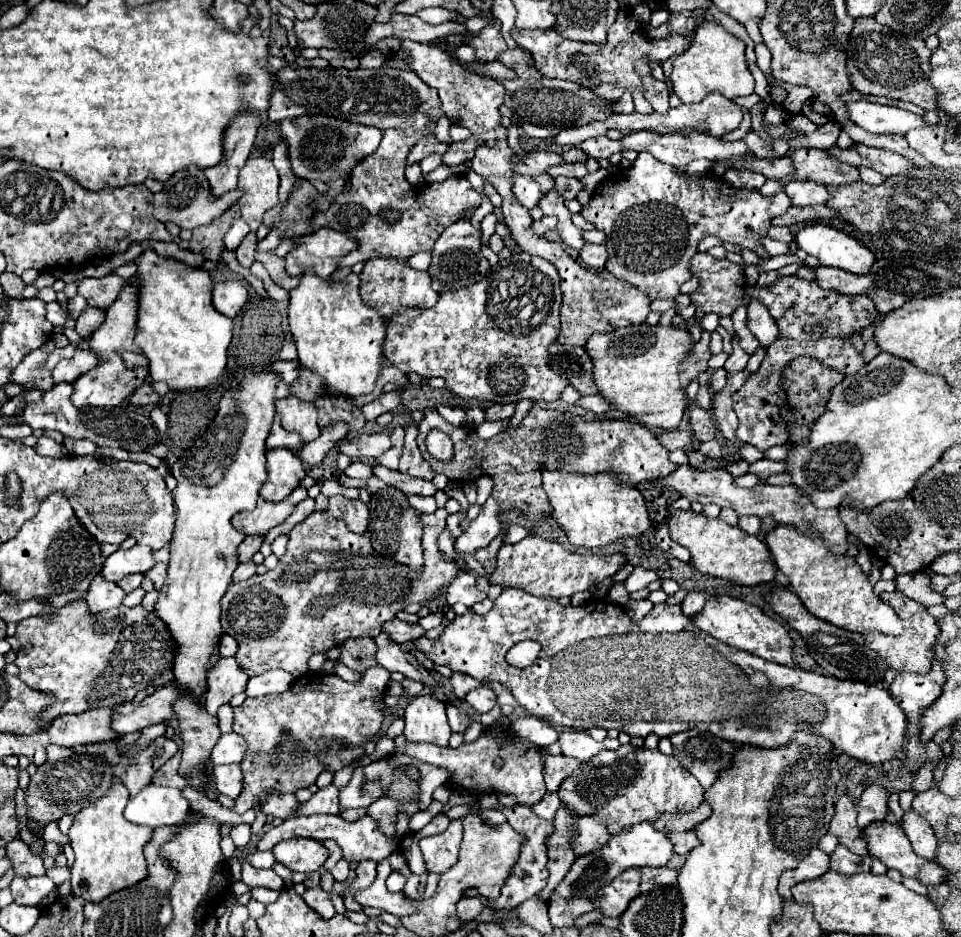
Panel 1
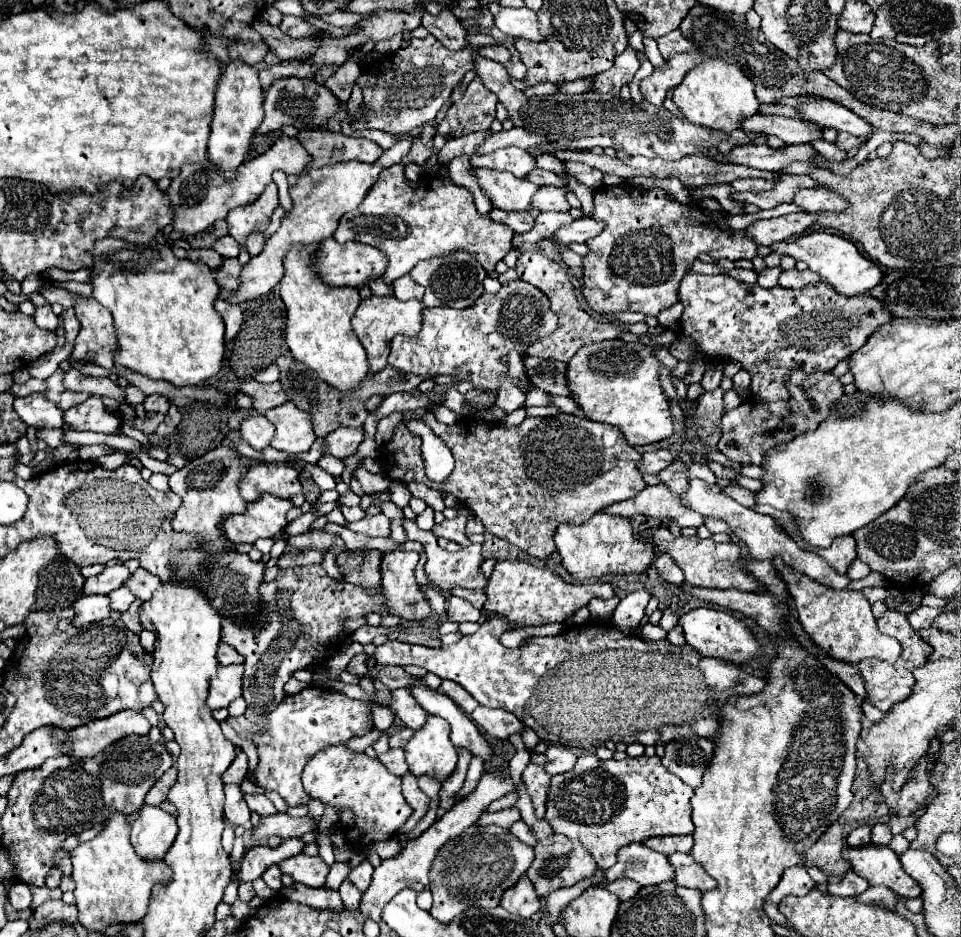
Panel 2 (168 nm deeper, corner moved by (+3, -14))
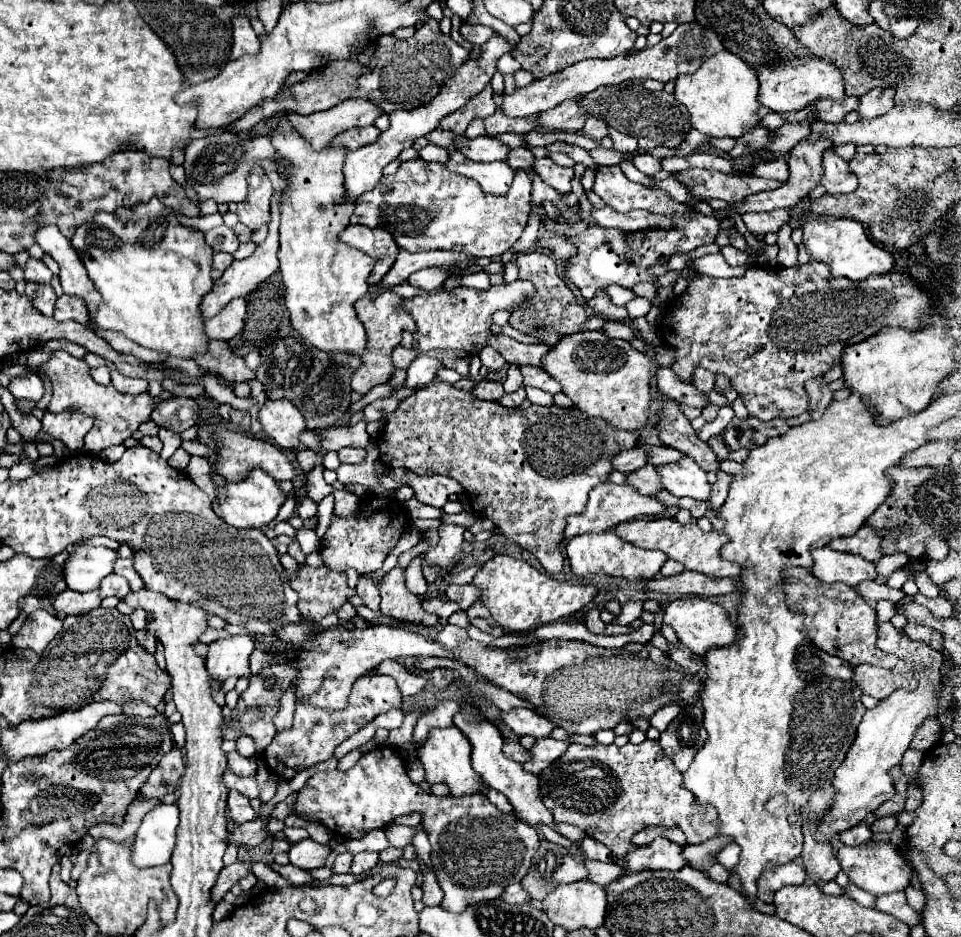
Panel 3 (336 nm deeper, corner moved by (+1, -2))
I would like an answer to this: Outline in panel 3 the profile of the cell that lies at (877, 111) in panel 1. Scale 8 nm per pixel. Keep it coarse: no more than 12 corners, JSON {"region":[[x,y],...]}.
{"region":[[821,60],[759,68],[759,102],[773,112],[845,100],[841,72]]}

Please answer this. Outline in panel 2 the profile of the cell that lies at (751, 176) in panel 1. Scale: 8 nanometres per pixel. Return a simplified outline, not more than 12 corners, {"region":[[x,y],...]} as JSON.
{"region":[[743,178],[731,182],[737,192],[761,192],[773,188],[773,180]]}

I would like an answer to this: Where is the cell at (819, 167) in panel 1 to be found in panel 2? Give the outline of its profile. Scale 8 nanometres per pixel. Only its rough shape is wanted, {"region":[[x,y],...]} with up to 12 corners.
{"region":[[781,174],[765,192],[733,192],[733,200],[775,208],[793,202],[803,188],[813,188],[809,176]]}

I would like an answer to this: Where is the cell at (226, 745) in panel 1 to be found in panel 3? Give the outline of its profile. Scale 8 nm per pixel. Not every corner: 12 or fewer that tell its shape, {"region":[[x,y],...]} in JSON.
{"region":[[237,750],[227,754],[229,768],[237,776],[253,776],[257,762]]}

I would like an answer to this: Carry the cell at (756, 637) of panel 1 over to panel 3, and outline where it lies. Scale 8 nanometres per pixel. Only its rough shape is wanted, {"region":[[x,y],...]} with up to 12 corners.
{"region":[[669,602],[663,622],[699,656],[737,638],[717,602]]}

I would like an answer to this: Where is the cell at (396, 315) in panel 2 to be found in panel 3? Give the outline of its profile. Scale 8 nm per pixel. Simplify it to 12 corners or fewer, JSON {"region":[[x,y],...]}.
{"region":[[393,290],[355,302],[367,332],[351,388],[367,394],[393,374],[391,352],[415,320]]}

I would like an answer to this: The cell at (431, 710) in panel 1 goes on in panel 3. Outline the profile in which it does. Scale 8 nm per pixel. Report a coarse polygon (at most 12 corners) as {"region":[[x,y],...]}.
{"region":[[457,726],[433,728],[417,758],[451,796],[481,792],[471,744]]}

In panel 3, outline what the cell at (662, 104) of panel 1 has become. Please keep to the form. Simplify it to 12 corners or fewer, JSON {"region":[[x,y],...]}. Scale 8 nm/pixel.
{"region":[[677,26],[657,46],[587,59],[503,96],[507,116],[629,78],[675,80],[723,50],[713,30]]}

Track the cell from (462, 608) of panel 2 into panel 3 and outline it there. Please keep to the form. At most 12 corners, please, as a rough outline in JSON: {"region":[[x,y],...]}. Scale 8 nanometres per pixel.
{"region":[[439,598],[425,600],[423,608],[449,618],[461,610],[459,604]]}

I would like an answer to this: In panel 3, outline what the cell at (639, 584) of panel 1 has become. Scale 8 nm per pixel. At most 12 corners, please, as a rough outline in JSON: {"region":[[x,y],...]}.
{"region":[[643,600],[621,604],[617,624],[631,624],[643,614]]}

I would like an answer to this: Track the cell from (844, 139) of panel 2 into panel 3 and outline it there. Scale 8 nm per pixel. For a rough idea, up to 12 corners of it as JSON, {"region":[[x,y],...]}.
{"region":[[875,88],[859,98],[859,120],[867,122],[893,108],[891,92]]}

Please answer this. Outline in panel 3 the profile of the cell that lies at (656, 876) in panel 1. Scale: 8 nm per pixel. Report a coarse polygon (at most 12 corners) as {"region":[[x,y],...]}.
{"region":[[587,860],[587,880],[611,884],[623,876],[615,862]]}

